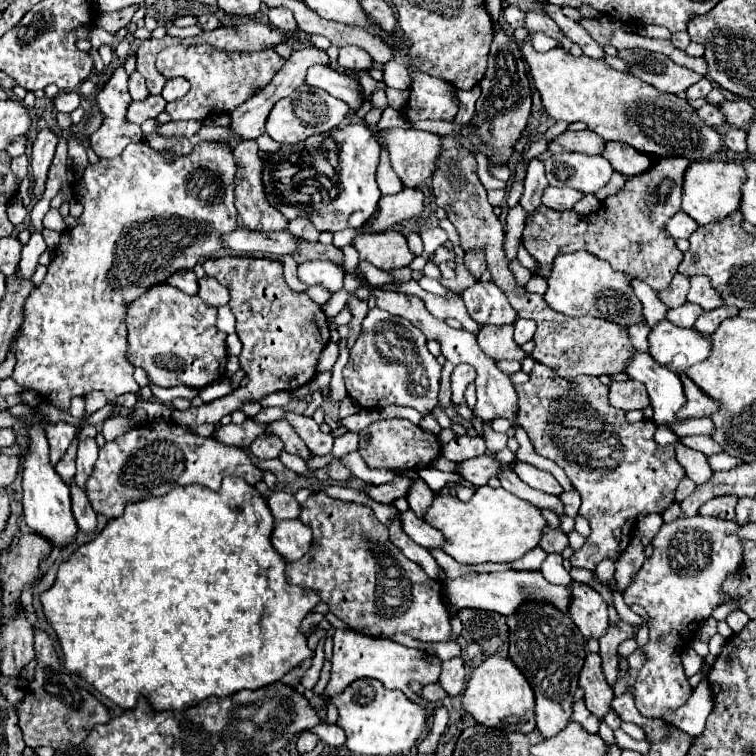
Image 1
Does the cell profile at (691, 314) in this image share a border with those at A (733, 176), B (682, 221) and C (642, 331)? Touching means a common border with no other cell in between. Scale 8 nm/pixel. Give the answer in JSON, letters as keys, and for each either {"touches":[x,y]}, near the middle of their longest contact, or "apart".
{"A":"apart","B":"apart","C":"apart"}

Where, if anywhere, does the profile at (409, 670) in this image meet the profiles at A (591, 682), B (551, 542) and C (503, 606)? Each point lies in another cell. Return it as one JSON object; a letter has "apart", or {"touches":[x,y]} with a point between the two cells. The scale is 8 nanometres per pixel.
{"A":"apart","B":"apart","C":"apart"}

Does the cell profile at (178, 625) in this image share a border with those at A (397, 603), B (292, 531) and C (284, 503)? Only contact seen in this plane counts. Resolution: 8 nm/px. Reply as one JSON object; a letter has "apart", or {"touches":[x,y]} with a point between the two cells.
{"A":{"touches":[301,585]},"B":{"touches":[274,546]},"C":{"touches":[270,509]}}

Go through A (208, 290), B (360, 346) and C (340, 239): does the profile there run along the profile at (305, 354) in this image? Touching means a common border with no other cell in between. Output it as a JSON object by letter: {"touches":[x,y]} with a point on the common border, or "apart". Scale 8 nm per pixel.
{"A":{"touches":[221,283]},"B":"apart","C":"apart"}

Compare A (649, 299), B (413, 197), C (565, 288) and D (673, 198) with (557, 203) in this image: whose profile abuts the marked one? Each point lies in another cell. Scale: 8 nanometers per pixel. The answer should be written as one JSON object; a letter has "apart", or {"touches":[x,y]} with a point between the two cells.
{"A":"apart","B":"apart","C":"apart","D":{"touches":[555,209]}}

